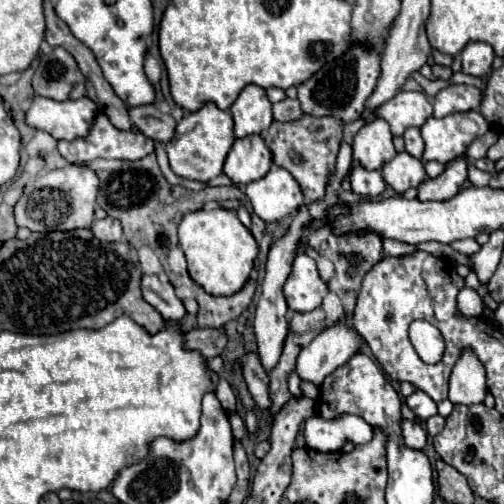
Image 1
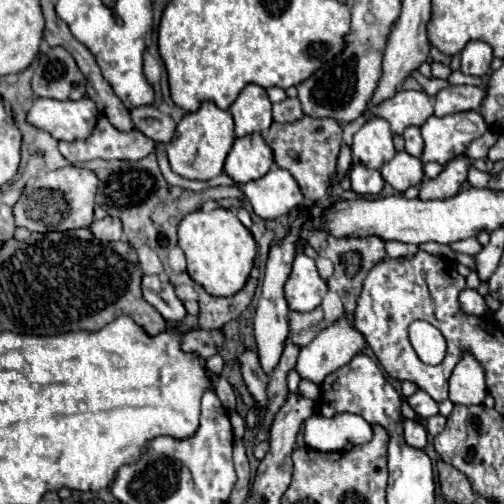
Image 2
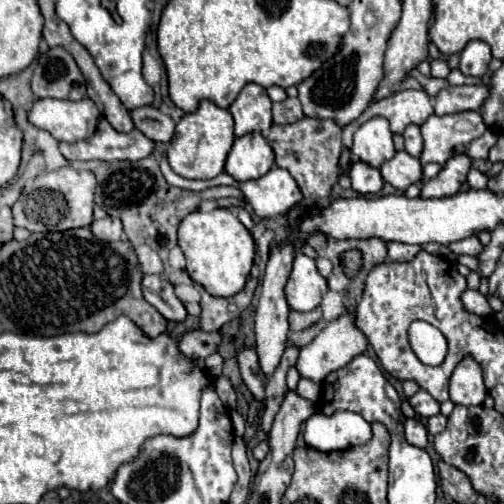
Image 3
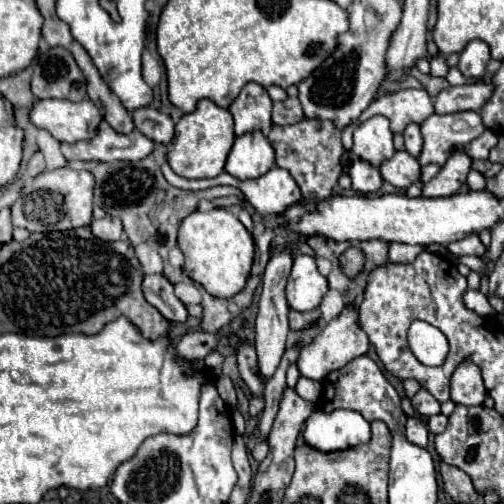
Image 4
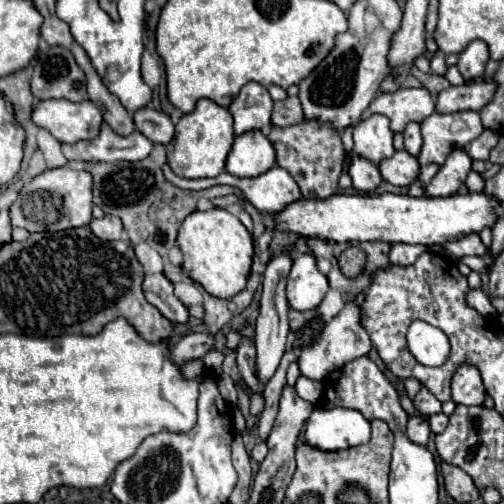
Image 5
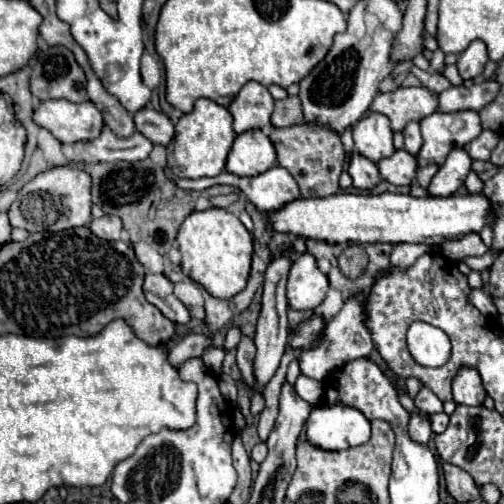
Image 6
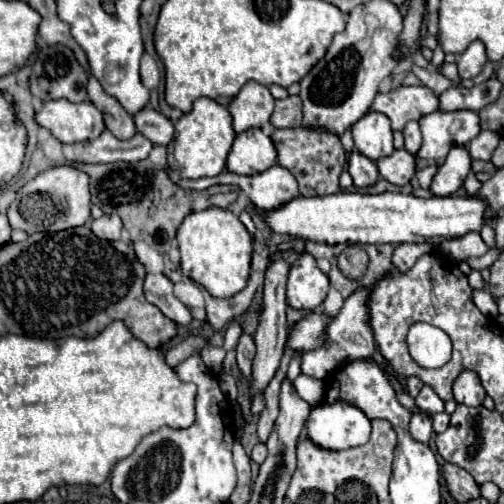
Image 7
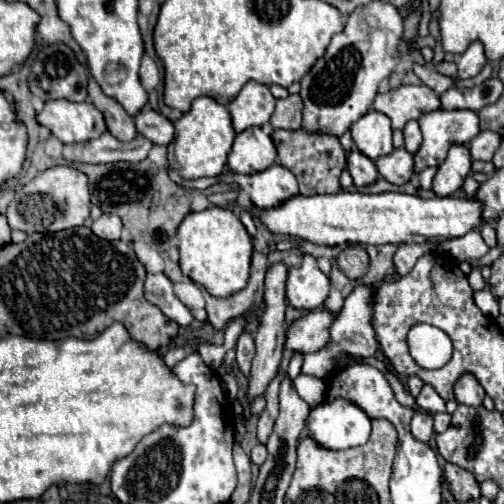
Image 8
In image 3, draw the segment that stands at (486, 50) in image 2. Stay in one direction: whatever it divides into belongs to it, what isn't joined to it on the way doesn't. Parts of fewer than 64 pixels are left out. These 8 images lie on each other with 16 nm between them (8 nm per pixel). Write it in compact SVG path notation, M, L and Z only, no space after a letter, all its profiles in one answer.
M472 40L460 54L460 72L466 76L484 76L492 60L492 50L486 42Z

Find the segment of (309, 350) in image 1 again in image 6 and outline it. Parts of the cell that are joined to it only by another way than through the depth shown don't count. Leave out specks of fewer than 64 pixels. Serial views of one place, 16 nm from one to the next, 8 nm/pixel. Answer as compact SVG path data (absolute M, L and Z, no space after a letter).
M356 294L354 298L350 298L344 304L344 308L340 310L340 314L334 316L324 326L324 332L322 332L318 344L312 346L312 348L302 350L302 354L300 354L300 372L304 376L314 378L314 380L324 380L330 372L342 368L346 362L362 358L362 356L370 356L370 352L374 350L374 344L372 344L370 332L364 326L364 306L362 306L362 302L364 302L364 294Z

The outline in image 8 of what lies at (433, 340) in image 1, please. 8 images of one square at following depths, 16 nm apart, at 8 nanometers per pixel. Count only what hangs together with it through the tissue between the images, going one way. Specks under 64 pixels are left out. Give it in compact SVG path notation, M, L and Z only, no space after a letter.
M414 324L408 332L408 348L412 358L428 370L442 368L452 356L448 334L430 324Z

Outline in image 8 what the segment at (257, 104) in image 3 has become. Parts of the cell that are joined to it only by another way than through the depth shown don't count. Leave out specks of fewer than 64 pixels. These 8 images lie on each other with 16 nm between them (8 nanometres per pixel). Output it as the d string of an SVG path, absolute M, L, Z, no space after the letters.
M248 82L240 94L228 104L228 110L234 120L234 130L244 132L252 126L268 126L268 120L274 112L274 96L268 86L258 82Z

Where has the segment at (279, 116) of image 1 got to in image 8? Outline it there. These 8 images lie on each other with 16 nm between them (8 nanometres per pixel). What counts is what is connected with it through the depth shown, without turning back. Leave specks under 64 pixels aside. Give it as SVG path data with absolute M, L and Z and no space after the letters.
M298 94L288 96L284 100L276 100L276 110L270 118L274 128L296 130L302 126L302 98Z

